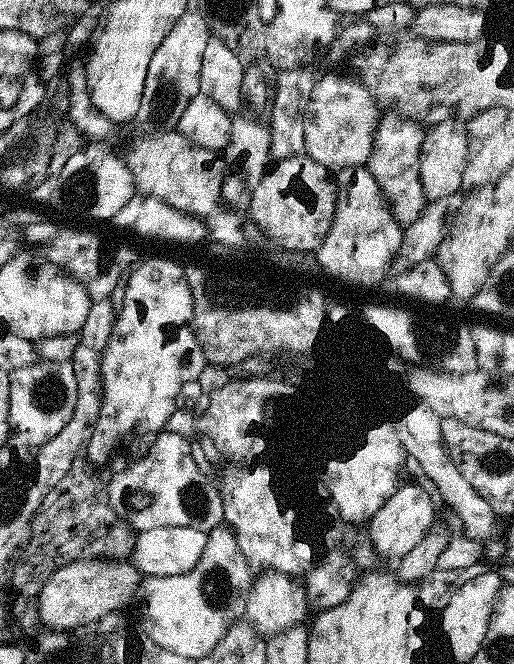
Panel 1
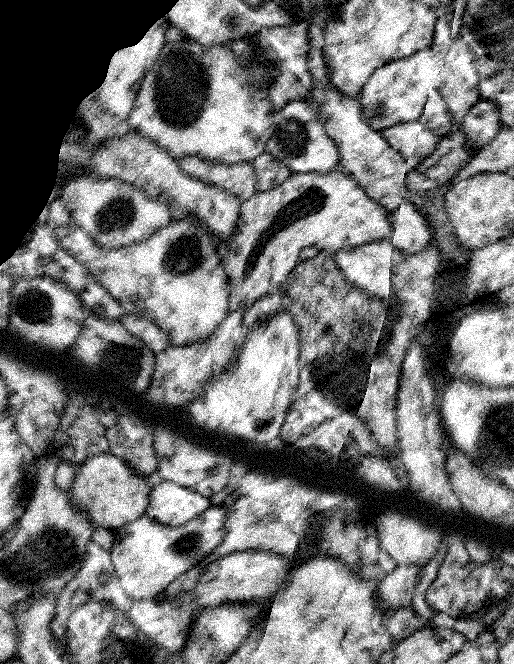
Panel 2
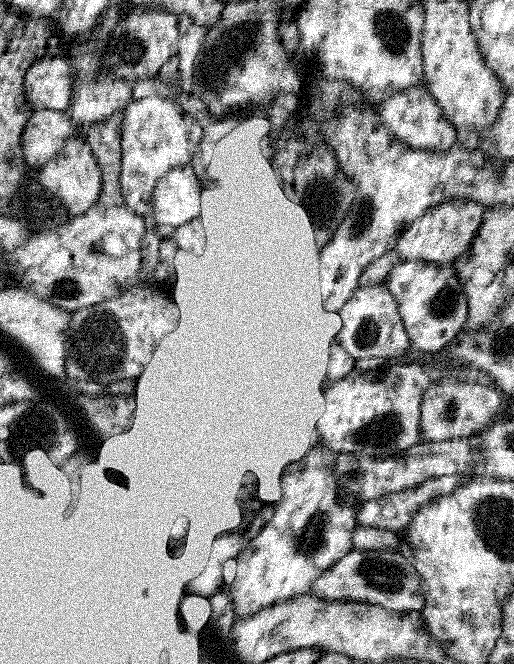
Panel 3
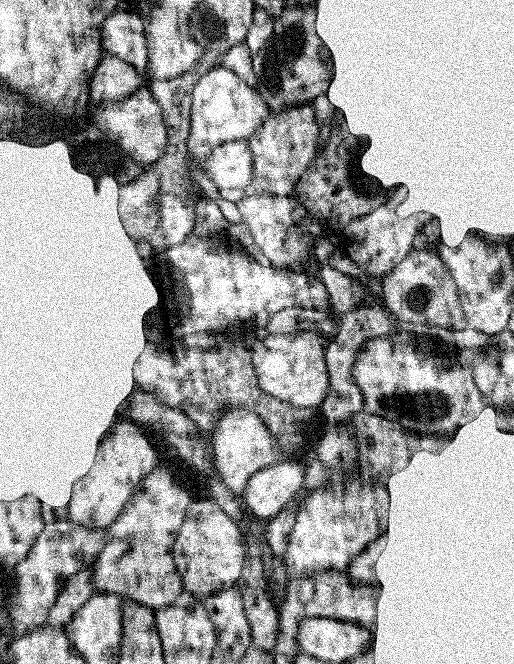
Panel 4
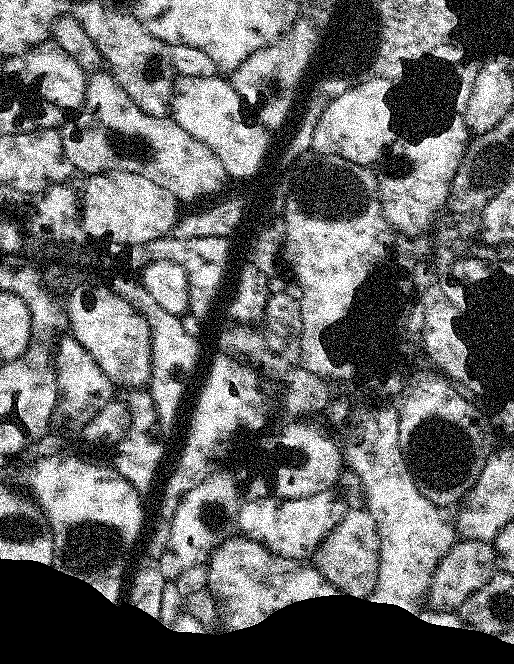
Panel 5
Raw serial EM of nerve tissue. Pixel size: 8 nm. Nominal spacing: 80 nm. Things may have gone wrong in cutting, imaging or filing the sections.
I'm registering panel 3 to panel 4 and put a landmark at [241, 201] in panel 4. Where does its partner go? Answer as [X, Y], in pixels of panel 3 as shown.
[183, 232]

